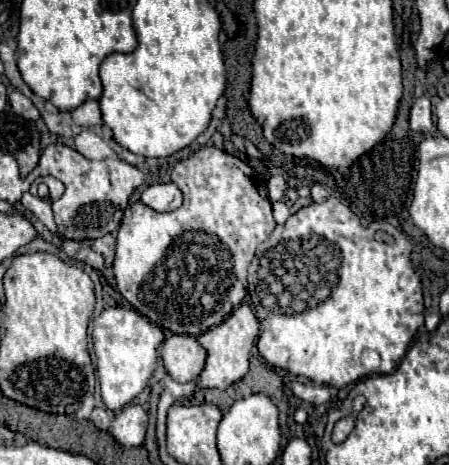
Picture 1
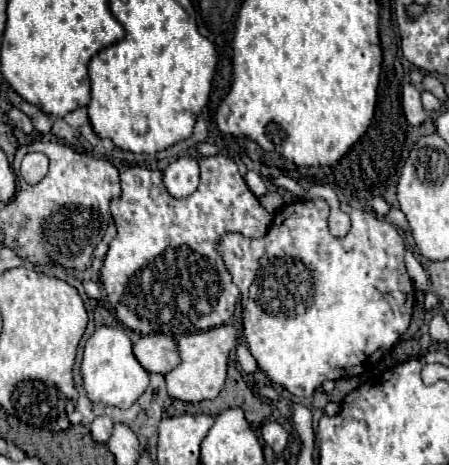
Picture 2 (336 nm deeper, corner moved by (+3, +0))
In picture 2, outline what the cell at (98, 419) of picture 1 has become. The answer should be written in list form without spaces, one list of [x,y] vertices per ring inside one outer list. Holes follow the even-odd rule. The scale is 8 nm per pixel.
[[[97,416],[91,424],[91,436],[95,442],[107,442],[113,430],[113,422],[109,416]]]

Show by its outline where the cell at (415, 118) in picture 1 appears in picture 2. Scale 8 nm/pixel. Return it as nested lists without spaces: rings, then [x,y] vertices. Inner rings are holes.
[[[409,82],[403,84],[403,112],[411,126],[419,126],[427,118],[427,112],[421,104],[421,92]]]

